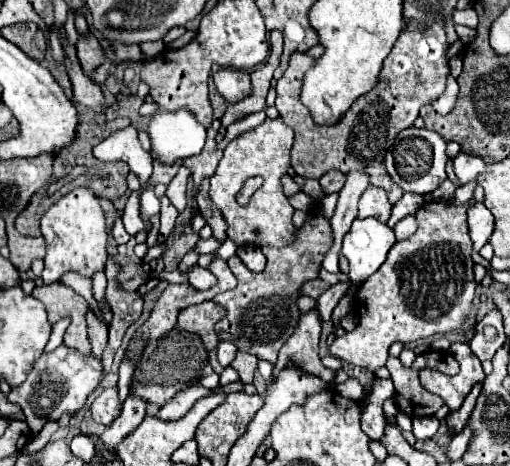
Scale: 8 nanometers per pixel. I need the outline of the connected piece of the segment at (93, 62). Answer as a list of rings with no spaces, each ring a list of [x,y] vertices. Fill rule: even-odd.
[[[90,31],[80,35],[76,49],[78,49],[78,59],[82,65],[82,71],[86,75],[92,75],[92,71],[98,69],[106,61],[106,53],[104,53],[100,41]]]

